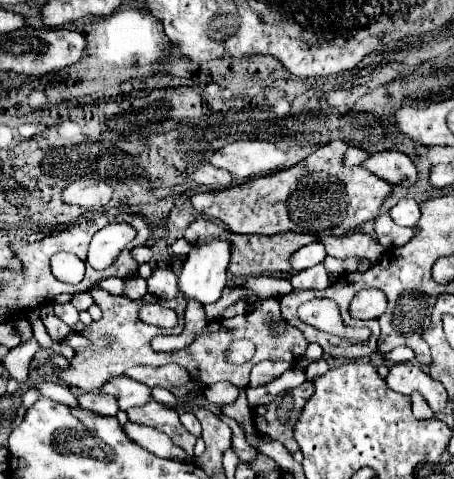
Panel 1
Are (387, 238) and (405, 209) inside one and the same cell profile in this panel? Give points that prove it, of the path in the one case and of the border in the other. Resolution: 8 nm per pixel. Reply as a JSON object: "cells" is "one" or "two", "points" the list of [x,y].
{"cells":"two","points":[[387,210],[389,216],[391,216],[391,218],[395,221],[395,224],[404,227],[416,227]]}

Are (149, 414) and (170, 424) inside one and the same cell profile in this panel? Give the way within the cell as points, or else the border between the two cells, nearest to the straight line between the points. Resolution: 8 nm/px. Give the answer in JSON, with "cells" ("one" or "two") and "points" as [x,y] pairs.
{"cells":"one","points":[[171,422]]}

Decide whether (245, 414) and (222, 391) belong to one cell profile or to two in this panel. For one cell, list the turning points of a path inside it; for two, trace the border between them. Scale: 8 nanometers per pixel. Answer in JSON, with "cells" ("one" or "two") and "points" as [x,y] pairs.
{"cells":"two","points":[[223,407],[224,405],[233,405],[237,401],[240,389]]}

